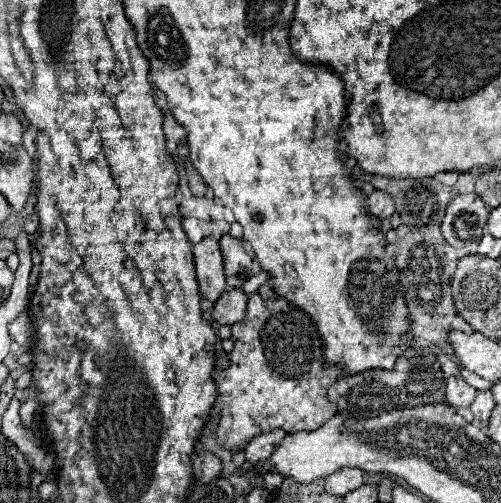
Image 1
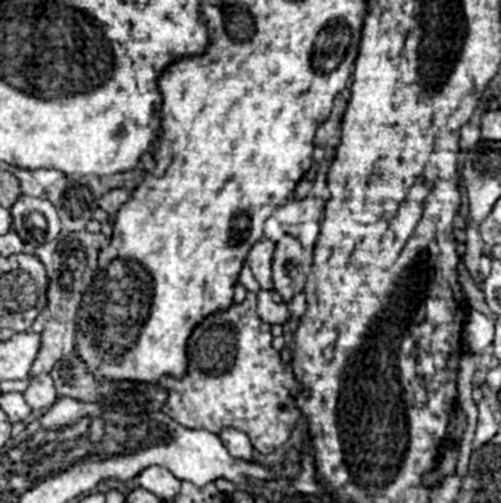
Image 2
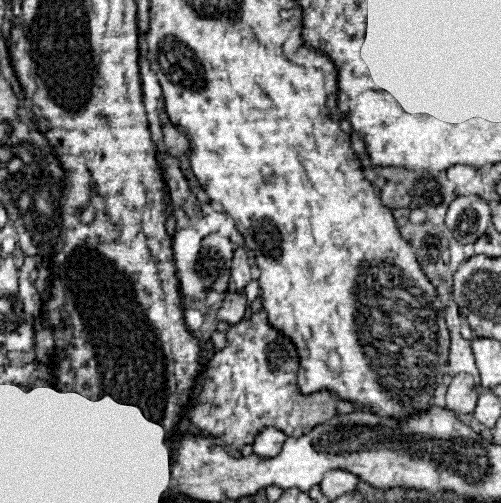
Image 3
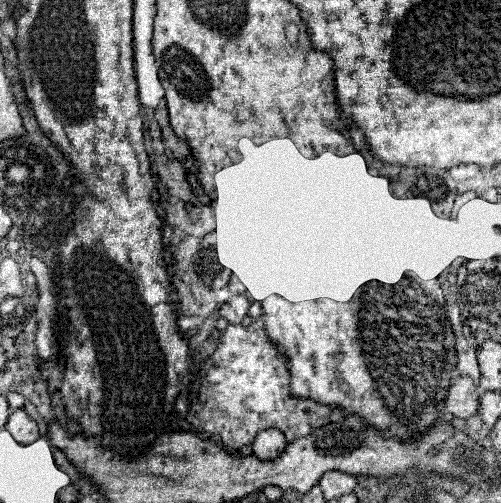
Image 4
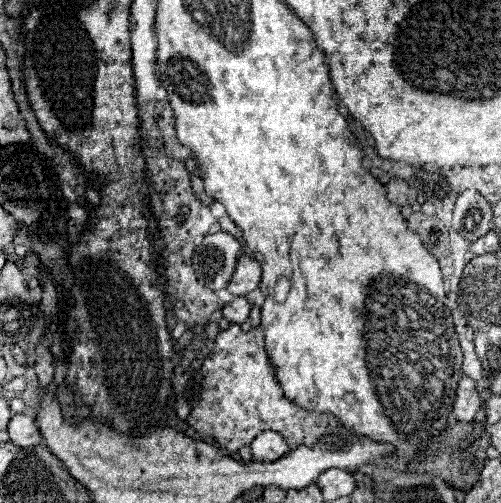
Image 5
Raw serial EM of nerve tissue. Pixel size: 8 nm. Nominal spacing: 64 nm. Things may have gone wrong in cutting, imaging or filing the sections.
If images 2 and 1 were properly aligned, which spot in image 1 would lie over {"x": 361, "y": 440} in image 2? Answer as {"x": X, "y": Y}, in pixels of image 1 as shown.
{"x": 139, "y": 440}

